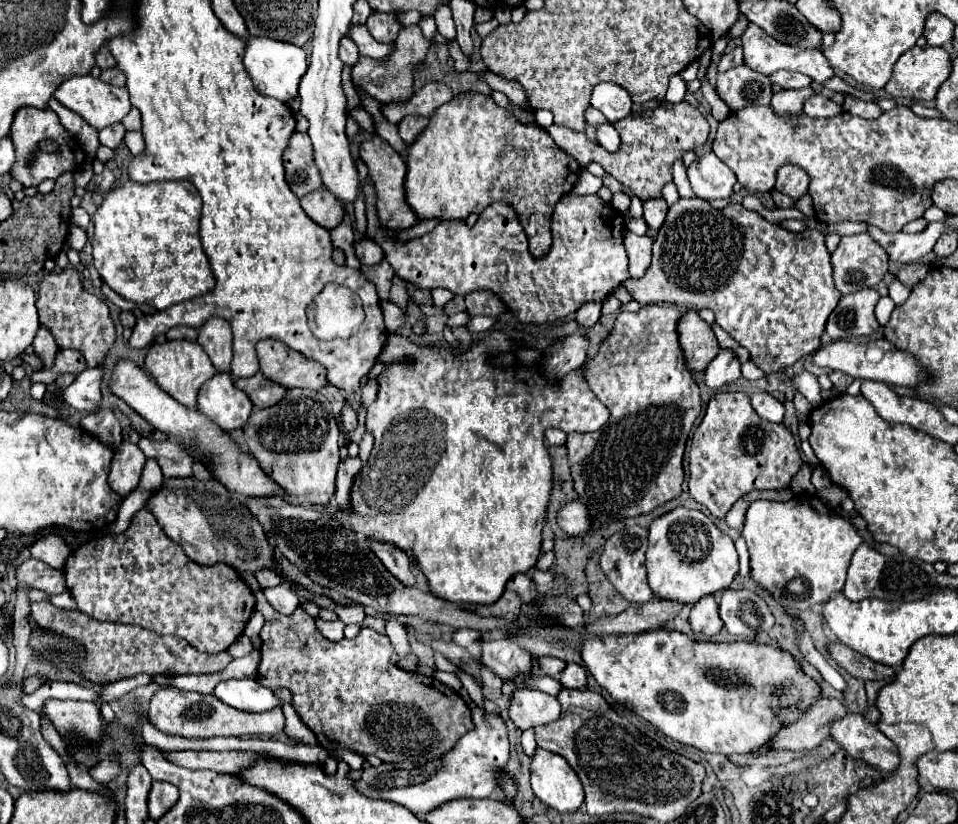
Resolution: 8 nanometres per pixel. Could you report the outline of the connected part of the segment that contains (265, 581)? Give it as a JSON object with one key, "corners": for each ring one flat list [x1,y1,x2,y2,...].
{"corners":[[263,567,263,571,259,571,259,573,255,573,255,579,259,581,261,589,275,587,275,585,279,585,279,583,283,581,283,579,281,579,281,575,279,575,277,571,271,571,271,569,267,569,267,567]]}

